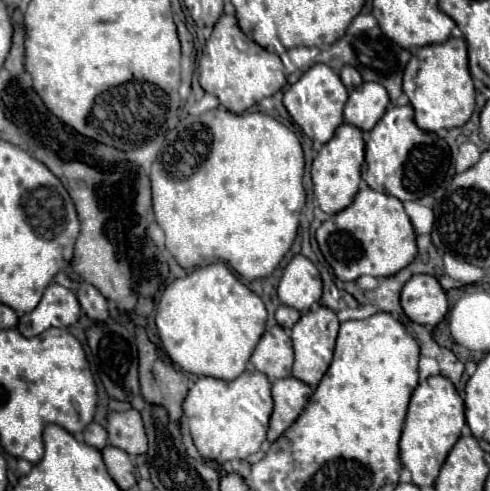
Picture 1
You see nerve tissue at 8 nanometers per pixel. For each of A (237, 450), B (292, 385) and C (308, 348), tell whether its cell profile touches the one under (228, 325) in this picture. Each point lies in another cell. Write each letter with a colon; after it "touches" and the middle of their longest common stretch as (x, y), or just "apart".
A: touches (222, 379)
B: apart
C: apart

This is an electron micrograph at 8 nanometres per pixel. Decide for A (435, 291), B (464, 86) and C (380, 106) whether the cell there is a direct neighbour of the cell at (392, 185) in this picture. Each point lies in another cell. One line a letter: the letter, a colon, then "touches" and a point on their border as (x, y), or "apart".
A: apart
B: touches (416, 124)
C: touches (378, 120)

